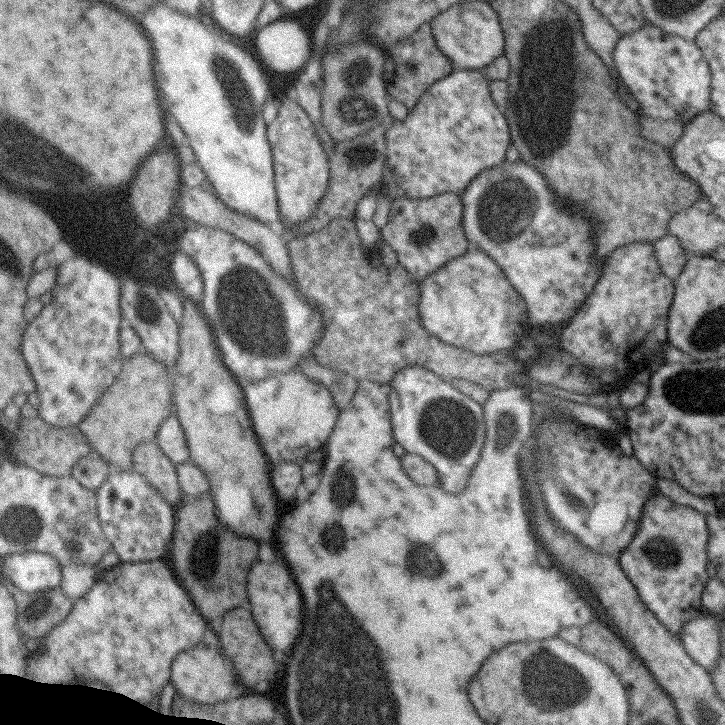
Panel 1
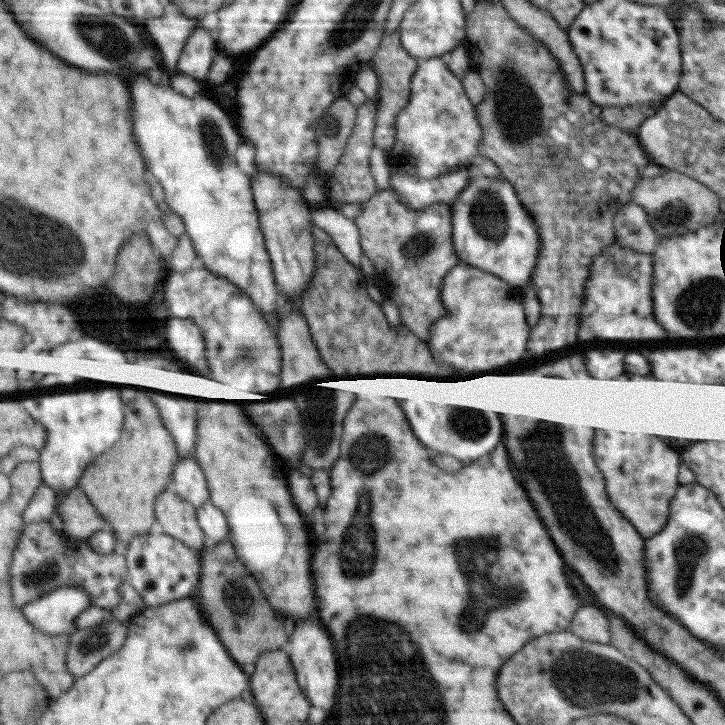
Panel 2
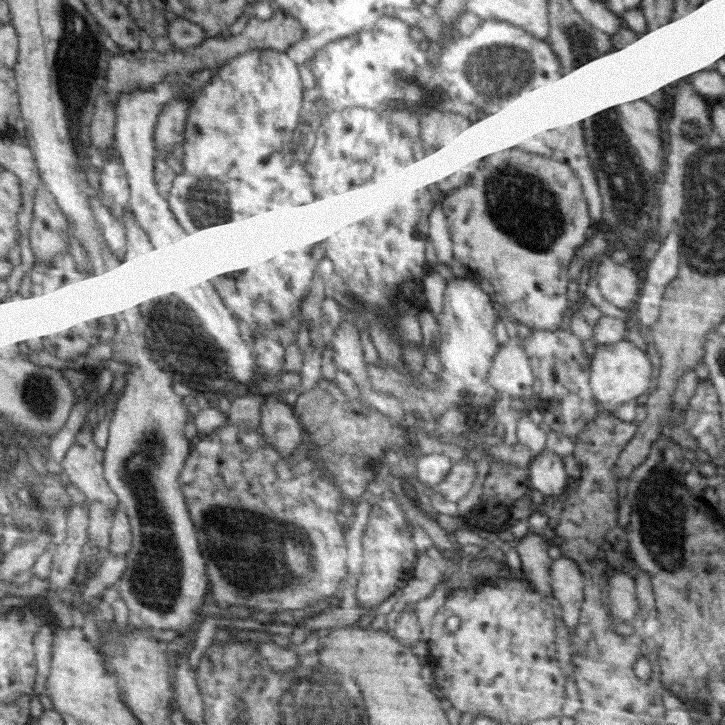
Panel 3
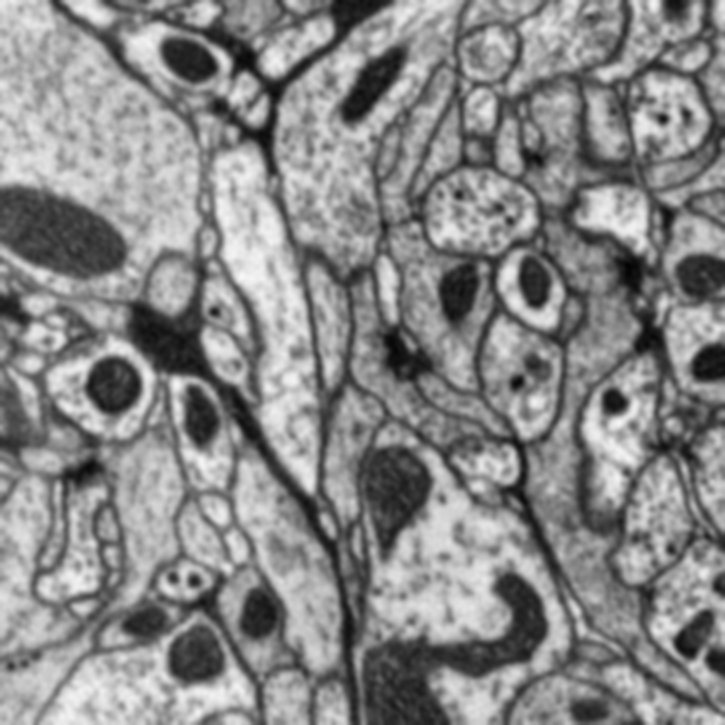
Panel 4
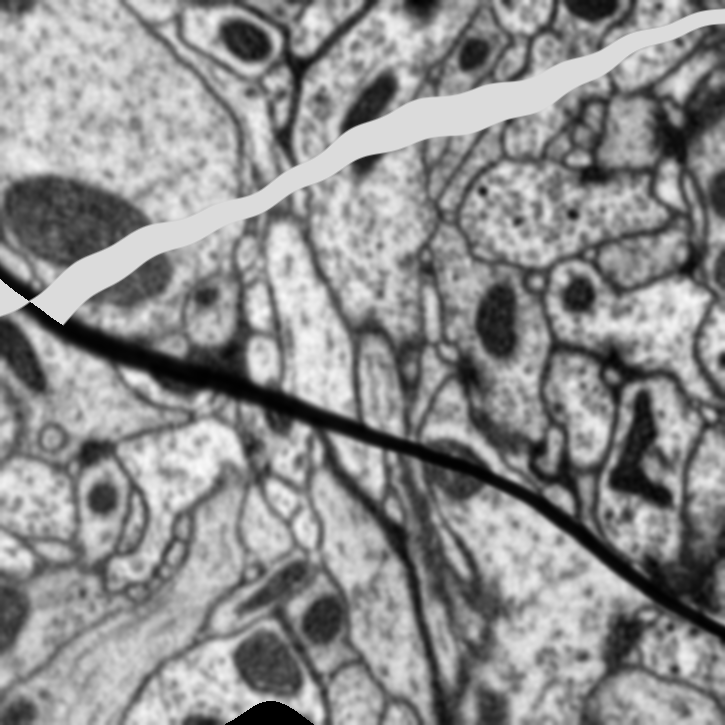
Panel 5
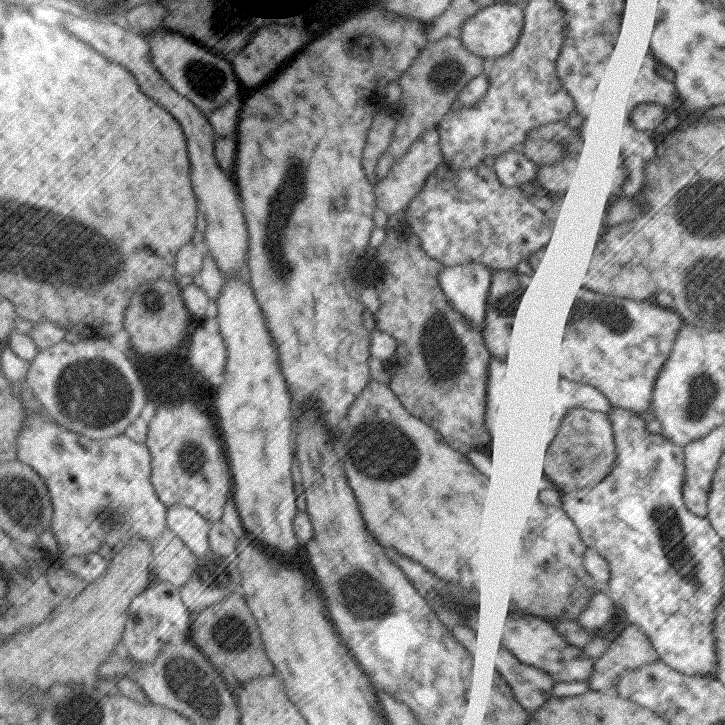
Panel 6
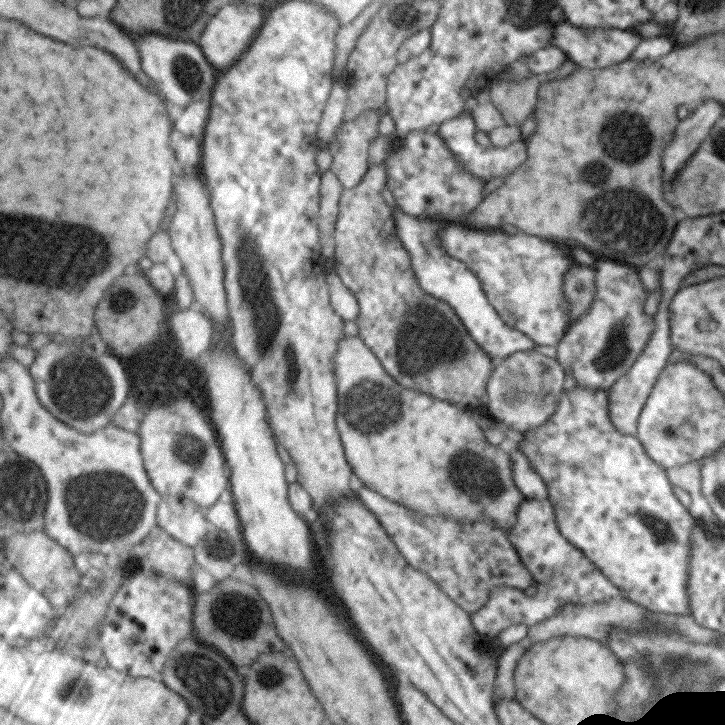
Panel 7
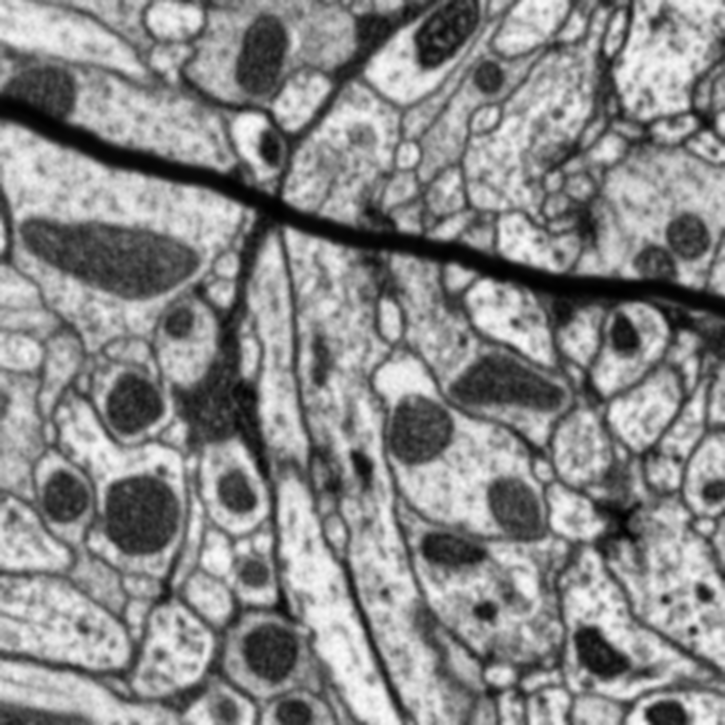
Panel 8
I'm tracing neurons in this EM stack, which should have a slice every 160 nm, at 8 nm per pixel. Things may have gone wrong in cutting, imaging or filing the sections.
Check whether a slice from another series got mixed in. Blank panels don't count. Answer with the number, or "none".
3

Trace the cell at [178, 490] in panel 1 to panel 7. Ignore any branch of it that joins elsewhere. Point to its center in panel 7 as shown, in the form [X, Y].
[168, 556]

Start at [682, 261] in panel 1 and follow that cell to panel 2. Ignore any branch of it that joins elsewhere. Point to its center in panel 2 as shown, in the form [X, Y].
[633, 229]

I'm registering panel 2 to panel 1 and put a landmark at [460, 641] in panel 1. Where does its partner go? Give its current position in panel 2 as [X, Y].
[494, 638]

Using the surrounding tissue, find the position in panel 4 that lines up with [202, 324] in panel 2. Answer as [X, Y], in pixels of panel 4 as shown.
[231, 327]

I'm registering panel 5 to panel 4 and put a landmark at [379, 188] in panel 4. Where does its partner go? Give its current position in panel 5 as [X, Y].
[420, 187]

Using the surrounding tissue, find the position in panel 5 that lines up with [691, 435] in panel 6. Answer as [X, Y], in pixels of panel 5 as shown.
[708, 416]

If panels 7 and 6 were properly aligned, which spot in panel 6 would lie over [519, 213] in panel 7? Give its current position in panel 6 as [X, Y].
[598, 276]

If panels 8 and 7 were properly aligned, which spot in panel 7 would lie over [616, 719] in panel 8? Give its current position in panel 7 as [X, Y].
[595, 661]

